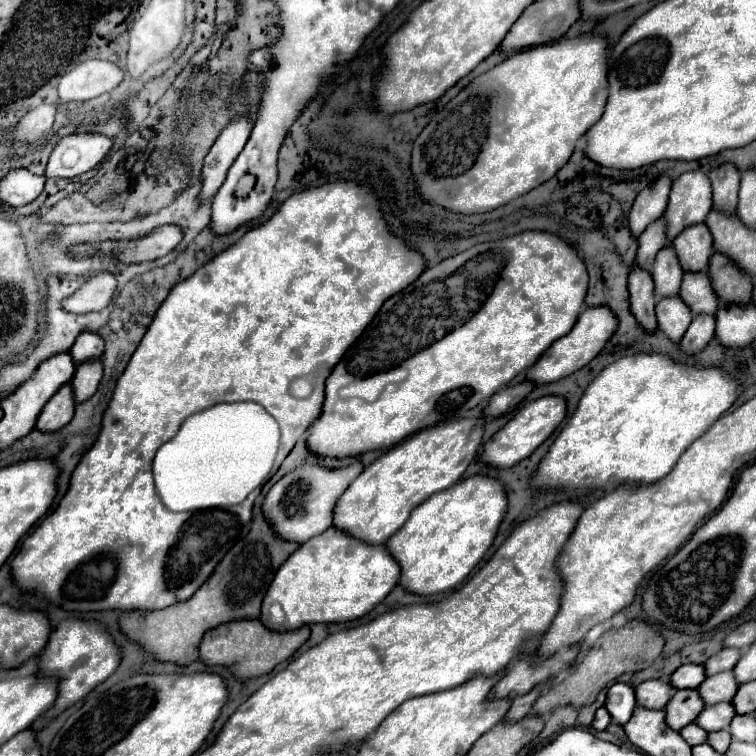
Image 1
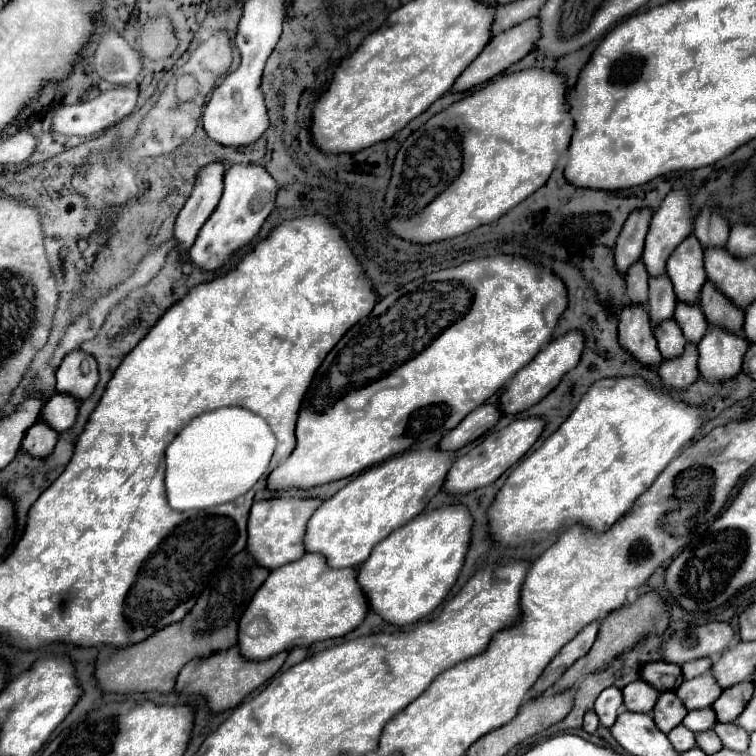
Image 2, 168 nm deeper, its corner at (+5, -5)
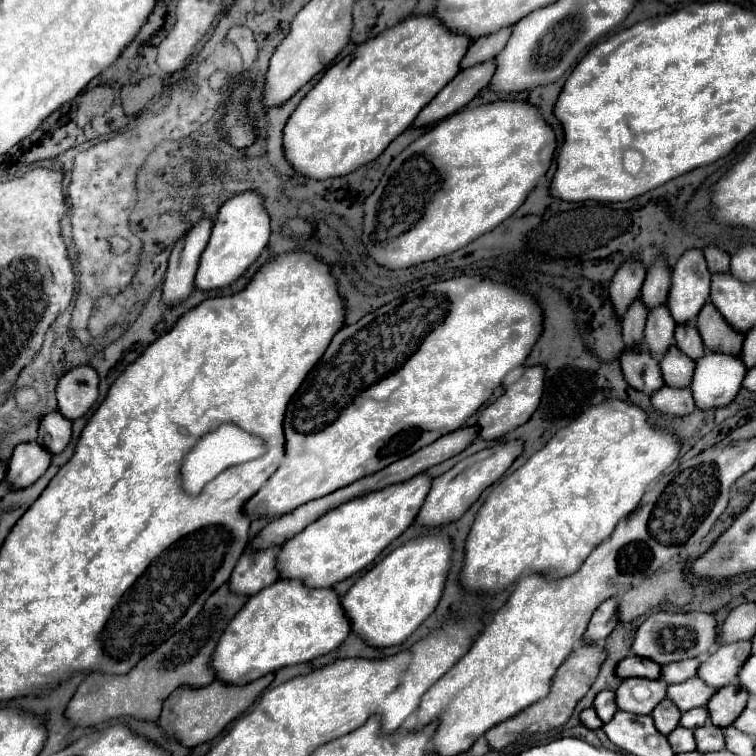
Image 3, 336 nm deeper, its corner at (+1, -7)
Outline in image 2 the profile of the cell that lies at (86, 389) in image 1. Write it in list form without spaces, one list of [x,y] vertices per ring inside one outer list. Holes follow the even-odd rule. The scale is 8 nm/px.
[[[55,393],[43,405],[43,409],[39,413],[39,421],[43,421],[45,425],[49,425],[57,433],[65,433],[75,423],[77,409],[79,409],[79,401],[75,401],[73,397]]]

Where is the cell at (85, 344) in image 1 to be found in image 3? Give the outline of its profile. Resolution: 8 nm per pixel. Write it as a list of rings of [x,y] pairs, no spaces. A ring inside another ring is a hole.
[[[91,365],[73,367],[57,383],[59,411],[67,419],[83,417],[99,395],[99,375]]]

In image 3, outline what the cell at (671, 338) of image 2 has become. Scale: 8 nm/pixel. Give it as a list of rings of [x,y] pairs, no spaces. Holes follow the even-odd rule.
[[[671,345],[667,349],[667,353],[661,357],[659,365],[661,365],[661,373],[663,373],[663,379],[667,385],[687,387],[691,383],[695,361],[691,357],[683,355],[683,351],[679,351],[677,345]]]

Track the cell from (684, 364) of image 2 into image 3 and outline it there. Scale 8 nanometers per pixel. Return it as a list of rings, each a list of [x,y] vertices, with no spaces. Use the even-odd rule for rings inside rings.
[[[661,387],[659,391],[655,391],[655,395],[651,397],[651,403],[657,411],[663,413],[671,413],[671,415],[687,415],[695,409],[695,401],[691,395],[689,387]]]

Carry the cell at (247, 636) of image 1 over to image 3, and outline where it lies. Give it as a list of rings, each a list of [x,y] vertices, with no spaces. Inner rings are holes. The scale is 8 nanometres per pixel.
[[[267,673],[261,679],[255,679],[255,681],[247,683],[247,685],[231,685],[231,683],[225,683],[221,679],[215,679],[207,687],[197,687],[197,689],[183,685],[183,687],[175,689],[167,697],[167,701],[163,705],[163,713],[159,717],[161,727],[169,735],[177,737],[187,747],[201,745],[201,743],[217,737],[227,723],[231,723],[249,705],[253,705],[253,701],[257,699],[257,695],[273,681],[273,677],[275,677],[275,673]]]

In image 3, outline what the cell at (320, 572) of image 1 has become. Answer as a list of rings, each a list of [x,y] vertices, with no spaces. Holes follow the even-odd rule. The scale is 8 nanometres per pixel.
[[[277,579],[273,585],[249,597],[235,615],[219,639],[211,667],[217,671],[217,679],[249,683],[279,667],[325,655],[339,647],[349,633],[351,625],[335,589],[311,589],[305,587],[301,579]]]

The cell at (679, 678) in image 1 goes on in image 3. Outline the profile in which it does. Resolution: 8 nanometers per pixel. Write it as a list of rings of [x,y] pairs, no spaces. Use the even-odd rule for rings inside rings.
[[[631,655],[619,663],[617,675],[623,679],[627,679],[627,677],[661,679],[661,665],[651,661],[651,659],[639,659],[637,655]]]

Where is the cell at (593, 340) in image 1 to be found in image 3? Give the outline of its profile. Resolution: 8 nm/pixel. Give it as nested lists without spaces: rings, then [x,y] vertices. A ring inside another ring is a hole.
[[[527,367],[505,393],[479,417],[481,439],[499,439],[523,425],[539,407],[543,397],[543,367]]]

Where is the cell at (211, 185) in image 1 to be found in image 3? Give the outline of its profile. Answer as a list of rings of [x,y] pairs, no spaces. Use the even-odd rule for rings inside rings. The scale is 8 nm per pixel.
[[[201,219],[199,223],[195,223],[195,227],[191,227],[191,231],[187,231],[187,235],[183,235],[183,239],[179,239],[179,243],[175,243],[163,283],[163,301],[167,305],[187,299],[193,291],[195,271],[209,235],[211,219]]]

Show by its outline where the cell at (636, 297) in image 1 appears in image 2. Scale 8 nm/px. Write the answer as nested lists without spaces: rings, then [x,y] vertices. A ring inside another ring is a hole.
[[[623,307],[619,313],[619,343],[643,367],[657,367],[663,361],[643,307]]]

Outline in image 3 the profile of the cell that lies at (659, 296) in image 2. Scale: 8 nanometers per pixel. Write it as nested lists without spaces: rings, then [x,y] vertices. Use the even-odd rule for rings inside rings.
[[[663,303],[659,307],[653,307],[653,311],[649,311],[643,345],[651,351],[651,355],[661,357],[669,349],[669,345],[675,341],[673,339],[675,325],[677,323],[671,317],[671,311],[669,311],[667,303]]]

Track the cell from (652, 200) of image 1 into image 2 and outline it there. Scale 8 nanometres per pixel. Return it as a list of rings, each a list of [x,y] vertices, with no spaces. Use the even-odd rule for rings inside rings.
[[[637,209],[629,215],[615,247],[615,267],[625,277],[629,267],[641,259],[645,235],[651,221],[651,209]]]

